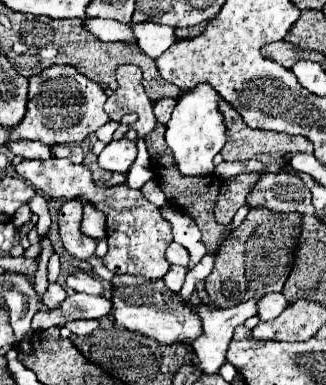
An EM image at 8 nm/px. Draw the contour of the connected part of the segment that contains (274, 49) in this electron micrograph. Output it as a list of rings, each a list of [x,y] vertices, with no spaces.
[[[278,40],[278,42],[270,42],[270,44],[264,44],[262,46],[262,54],[278,64],[282,64],[284,68],[292,68],[292,64],[296,60],[302,60],[302,58],[310,58],[308,52],[288,44],[286,40]]]

